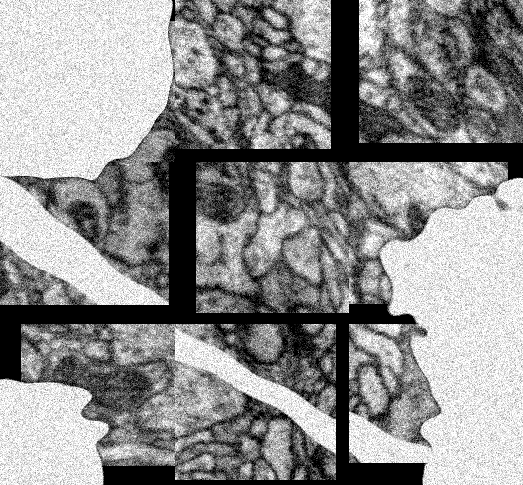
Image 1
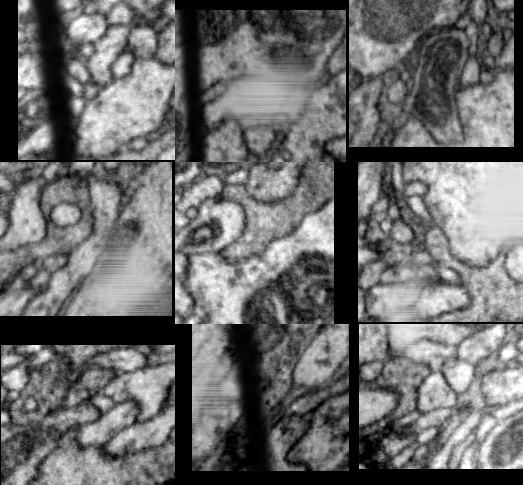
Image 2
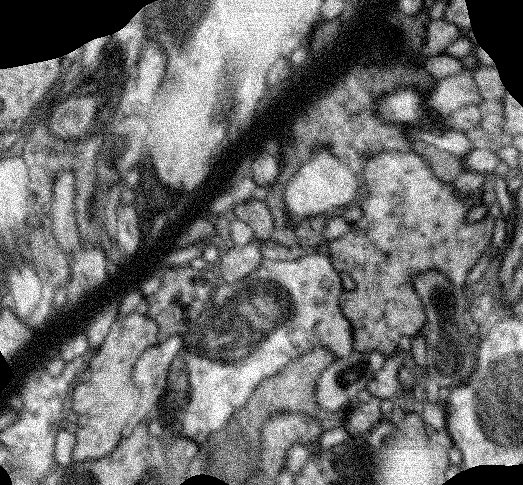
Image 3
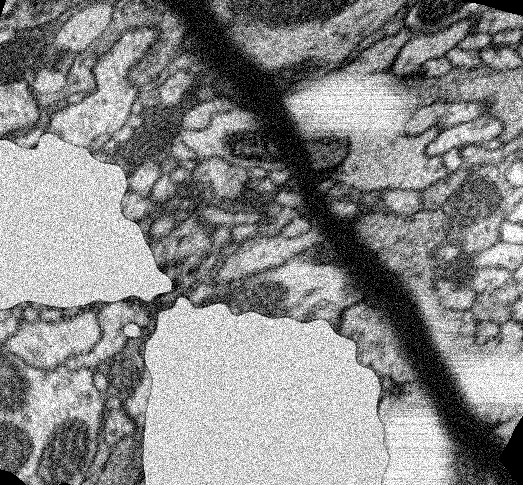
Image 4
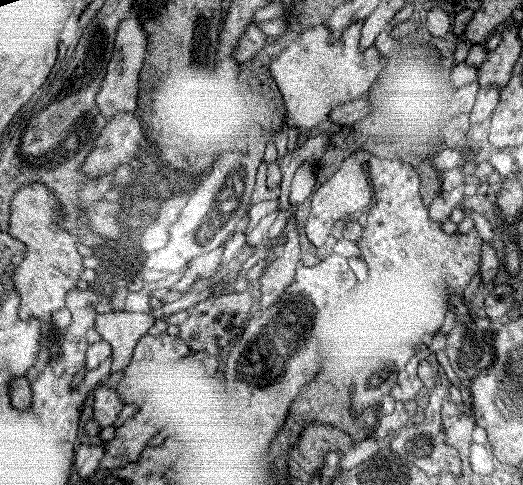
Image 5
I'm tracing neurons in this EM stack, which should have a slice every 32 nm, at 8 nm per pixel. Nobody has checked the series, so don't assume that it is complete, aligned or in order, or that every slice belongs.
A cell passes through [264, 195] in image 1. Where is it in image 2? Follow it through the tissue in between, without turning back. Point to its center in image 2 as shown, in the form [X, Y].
[479, 347]

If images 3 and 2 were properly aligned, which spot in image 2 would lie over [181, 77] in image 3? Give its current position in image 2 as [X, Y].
[160, 274]

